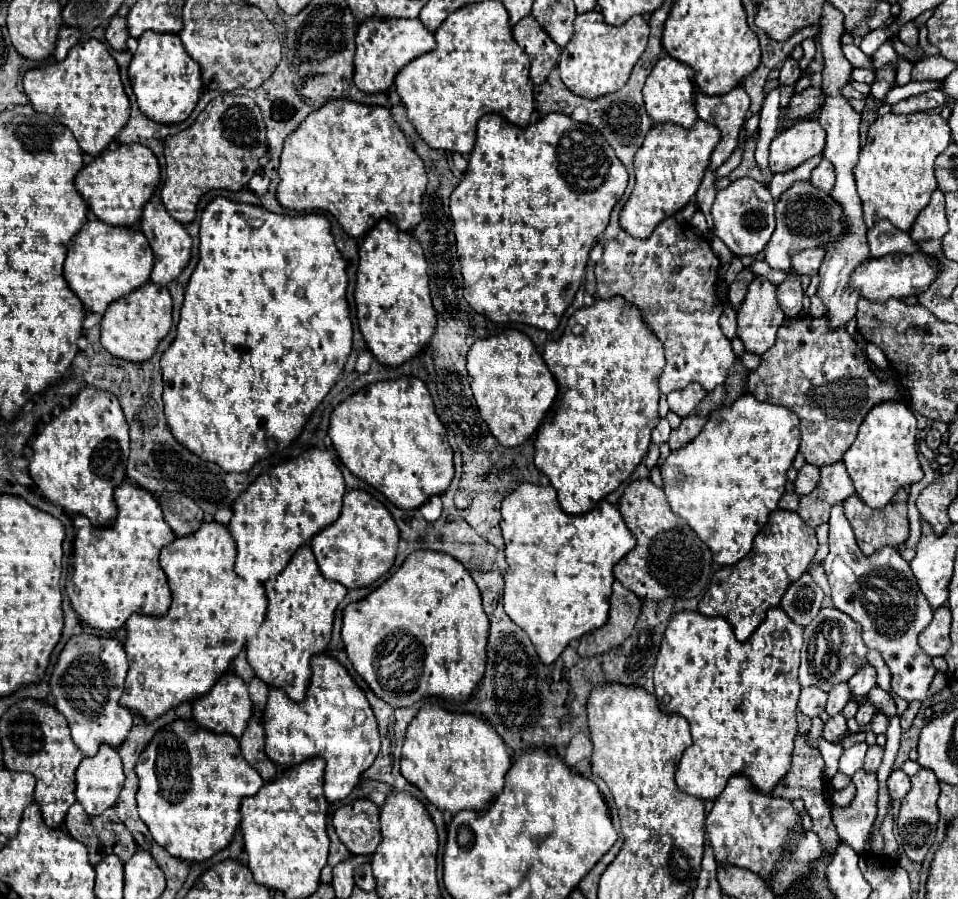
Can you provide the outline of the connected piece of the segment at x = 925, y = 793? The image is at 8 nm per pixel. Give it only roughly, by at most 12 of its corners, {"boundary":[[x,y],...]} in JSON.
{"boundary":[[922,767],[902,799],[900,847],[916,863],[936,841],[940,781]]}

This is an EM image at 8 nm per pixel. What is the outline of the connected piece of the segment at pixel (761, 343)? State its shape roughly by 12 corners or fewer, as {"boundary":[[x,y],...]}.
{"boundary":[[756,275],[738,307],[738,337],[762,355],[784,321],[778,285]]}

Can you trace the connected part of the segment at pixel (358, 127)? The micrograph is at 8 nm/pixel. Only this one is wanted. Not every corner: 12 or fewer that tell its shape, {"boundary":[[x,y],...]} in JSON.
{"boundary":[[326,101],[286,137],[282,207],[350,237],[422,221],[386,107]]}

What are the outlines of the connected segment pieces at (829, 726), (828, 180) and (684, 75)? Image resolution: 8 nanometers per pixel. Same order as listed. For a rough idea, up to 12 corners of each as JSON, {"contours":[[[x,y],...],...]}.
{"contours":[[[842,713],[824,723],[822,735],[840,743],[848,731]],[[828,159],[812,171],[810,181],[830,193],[836,183]],[[662,57],[644,105],[654,123],[692,127],[694,69]]]}

